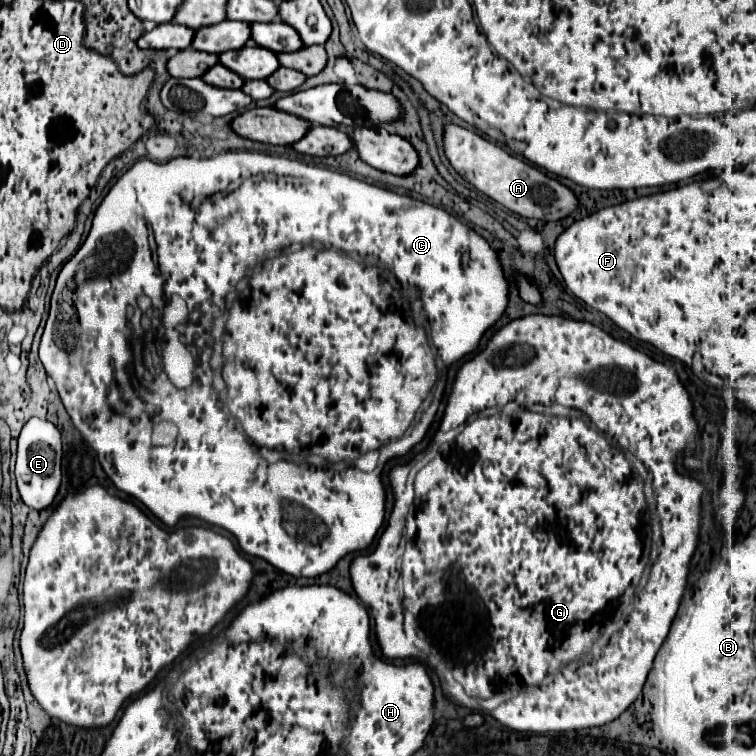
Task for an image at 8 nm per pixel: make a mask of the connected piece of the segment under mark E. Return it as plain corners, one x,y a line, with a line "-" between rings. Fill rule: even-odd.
30,418
18,436
18,460
16,460
18,490
28,508
46,510
52,506
62,482
60,464
62,464
62,440
58,428
48,420

